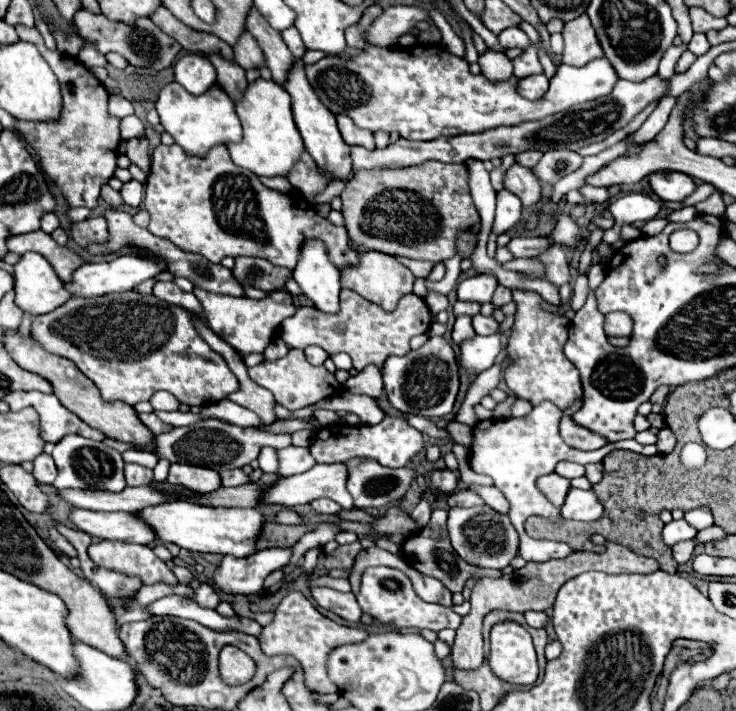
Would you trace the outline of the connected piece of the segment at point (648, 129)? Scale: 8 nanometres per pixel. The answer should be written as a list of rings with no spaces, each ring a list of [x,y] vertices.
[[[662,96],[658,106],[654,108],[654,112],[648,116],[648,120],[636,130],[638,134],[632,136],[634,142],[650,142],[650,140],[654,140],[654,136],[664,128],[664,124],[666,124],[672,108],[676,106],[676,102],[678,102],[678,98],[674,98],[674,96]]]

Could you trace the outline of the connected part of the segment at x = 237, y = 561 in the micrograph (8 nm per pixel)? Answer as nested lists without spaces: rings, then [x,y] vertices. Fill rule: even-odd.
[[[266,548],[246,558],[224,556],[214,574],[214,584],[226,594],[260,594],[264,578],[270,572],[284,568],[290,558],[292,548]]]

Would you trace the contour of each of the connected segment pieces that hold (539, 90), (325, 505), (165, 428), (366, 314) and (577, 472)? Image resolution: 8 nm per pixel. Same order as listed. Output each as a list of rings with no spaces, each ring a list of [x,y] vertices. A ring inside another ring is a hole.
[[[544,74],[538,76],[526,76],[518,80],[518,94],[528,100],[538,100],[548,88],[548,78]]]
[[[316,498],[316,500],[312,502],[312,508],[314,508],[316,512],[322,512],[322,514],[336,514],[336,512],[342,510],[342,508],[340,508],[334,500],[330,500],[330,498]]]
[[[154,412],[152,414],[138,414],[140,420],[154,432],[154,434],[164,434],[164,432],[170,432],[172,426],[170,424],[164,424]]]
[[[342,290],[340,292],[340,310],[336,314],[322,312],[314,306],[300,306],[294,316],[282,322],[282,340],[288,348],[306,348],[306,346],[320,346],[330,356],[338,352],[346,352],[352,358],[354,368],[360,372],[368,364],[382,366],[382,362],[396,354],[404,356],[410,352],[410,338],[416,334],[426,334],[432,324],[432,312],[426,306],[424,298],[410,292],[404,294],[396,306],[396,310],[386,312],[378,304],[368,302],[366,298],[358,296],[356,292]]]
[[[558,462],[558,464],[556,464],[556,474],[572,480],[572,478],[584,476],[584,466],[574,464],[574,462]]]

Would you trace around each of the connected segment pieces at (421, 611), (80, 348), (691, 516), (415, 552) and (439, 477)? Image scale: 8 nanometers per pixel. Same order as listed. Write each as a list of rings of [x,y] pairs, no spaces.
[[[368,568],[362,576],[362,586],[360,586],[360,594],[356,596],[358,604],[364,612],[368,612],[370,616],[374,616],[376,620],[380,620],[382,624],[392,622],[398,628],[406,628],[406,626],[414,626],[414,628],[428,628],[428,630],[442,630],[442,628],[458,628],[460,624],[460,616],[442,604],[428,604],[424,602],[412,588],[410,578],[394,568]]]
[[[134,290],[122,292],[122,296],[100,296],[94,300],[72,296],[64,306],[36,316],[30,326],[30,336],[48,352],[72,360],[100,388],[104,400],[120,400],[134,406],[136,402],[148,400],[154,392],[166,390],[188,406],[208,406],[236,392],[238,380],[226,360],[198,336],[194,318],[196,316],[182,306]]]
[[[694,510],[694,512],[686,512],[686,520],[690,522],[692,528],[696,528],[698,532],[712,526],[712,514],[710,510]]]
[[[434,510],[430,522],[422,528],[422,536],[406,538],[406,540],[404,540],[404,544],[402,544],[404,558],[406,558],[418,572],[440,580],[450,592],[462,592],[462,588],[464,588],[464,584],[466,584],[468,578],[500,576],[502,572],[490,570],[490,568],[472,566],[472,564],[468,564],[466,560],[462,560],[462,558],[454,552],[454,548],[452,548],[452,544],[450,544],[450,538],[448,538],[447,517],[448,512],[446,510]]]
[[[452,470],[432,472],[432,482],[430,482],[430,488],[438,490],[438,492],[452,492],[452,490],[456,488],[458,478],[460,478],[460,472],[452,472]]]

